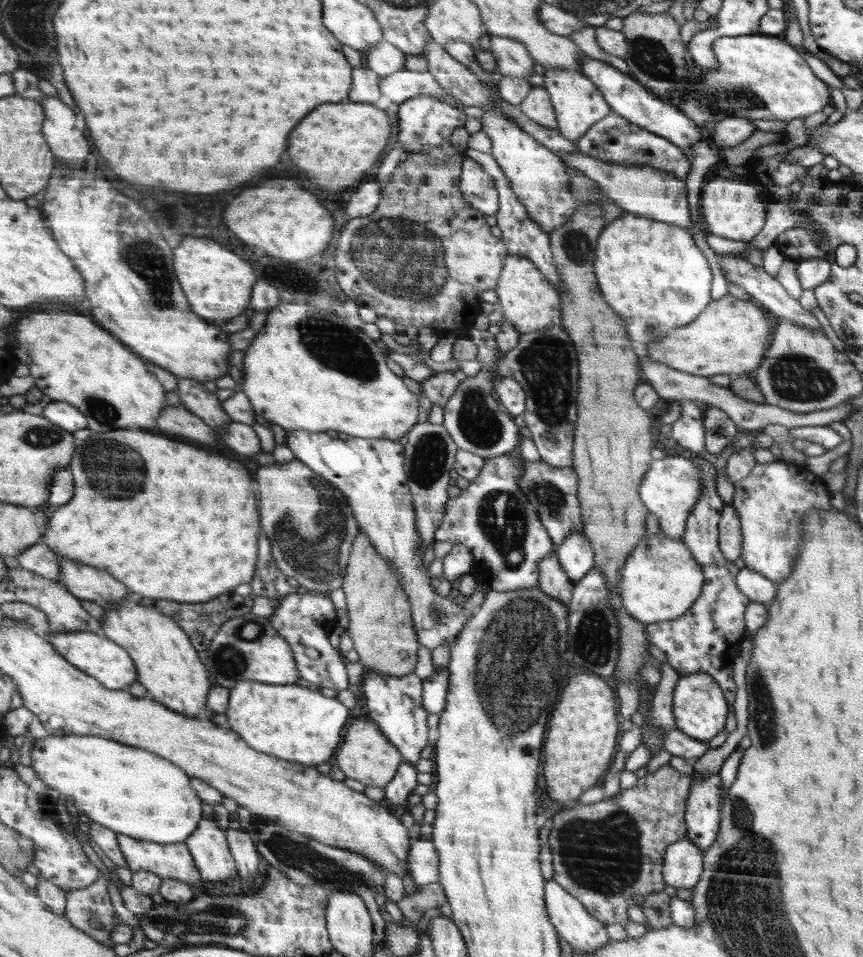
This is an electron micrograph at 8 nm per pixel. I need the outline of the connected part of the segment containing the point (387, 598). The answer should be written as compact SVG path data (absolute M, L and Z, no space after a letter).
M360 530L352 543L351 558L342 590L345 592L350 633L354 650L365 672L402 677L416 668L418 642L412 630L411 604L402 588L394 563L376 551L375 544Z

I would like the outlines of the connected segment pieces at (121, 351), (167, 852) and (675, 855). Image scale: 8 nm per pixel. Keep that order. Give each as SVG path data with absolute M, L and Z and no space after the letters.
M46 308L46 310L38 310L38 312L32 312L30 316L18 316L17 324L15 326L15 336L19 341L19 350L14 355L14 361L17 364L18 369L30 371L36 378L36 384L40 387L45 394L47 394L53 401L69 402L79 408L89 418L90 430L96 432L112 432L120 428L154 428L158 426L156 422L160 419L160 414L166 409L168 403L166 401L166 391L162 382L158 380L158 376L148 370L148 366L144 363L139 355L136 355L131 350L128 350L127 346L115 336L114 333L100 328L100 322L94 319L91 314L79 311L74 308Z
M121 833L119 839L132 873L150 871L190 884L202 882L201 870L186 843L160 844Z
M687 836L671 844L663 860L666 886L693 888L704 870L704 851Z

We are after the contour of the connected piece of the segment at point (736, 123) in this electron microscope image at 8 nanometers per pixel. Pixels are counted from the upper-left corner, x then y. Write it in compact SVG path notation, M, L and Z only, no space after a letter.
M728 116L728 118L716 123L714 136L709 138L722 150L724 148L730 149L733 146L742 144L744 140L754 134L754 130L758 130L758 128L749 118Z

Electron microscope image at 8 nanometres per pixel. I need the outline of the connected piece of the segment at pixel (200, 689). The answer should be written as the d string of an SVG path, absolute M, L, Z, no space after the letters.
M130 594L115 608L108 609L102 622L106 636L131 652L139 669L139 682L147 686L150 698L189 718L199 717L213 688L211 673L205 661L200 660L191 636L178 621L156 608L148 608L148 602L138 594Z

